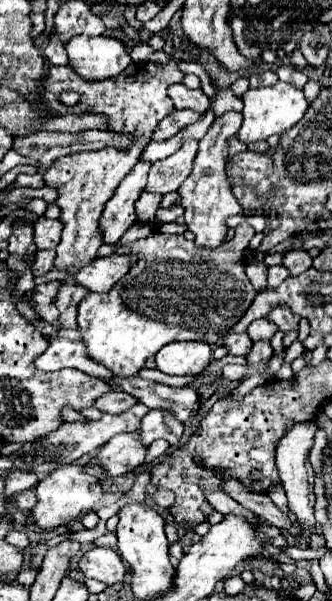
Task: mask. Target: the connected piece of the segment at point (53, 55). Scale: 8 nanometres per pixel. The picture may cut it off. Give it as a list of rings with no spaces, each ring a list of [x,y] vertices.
[[[55,36],[49,40],[49,46],[45,48],[45,56],[51,64],[69,64],[69,56],[65,47]]]

